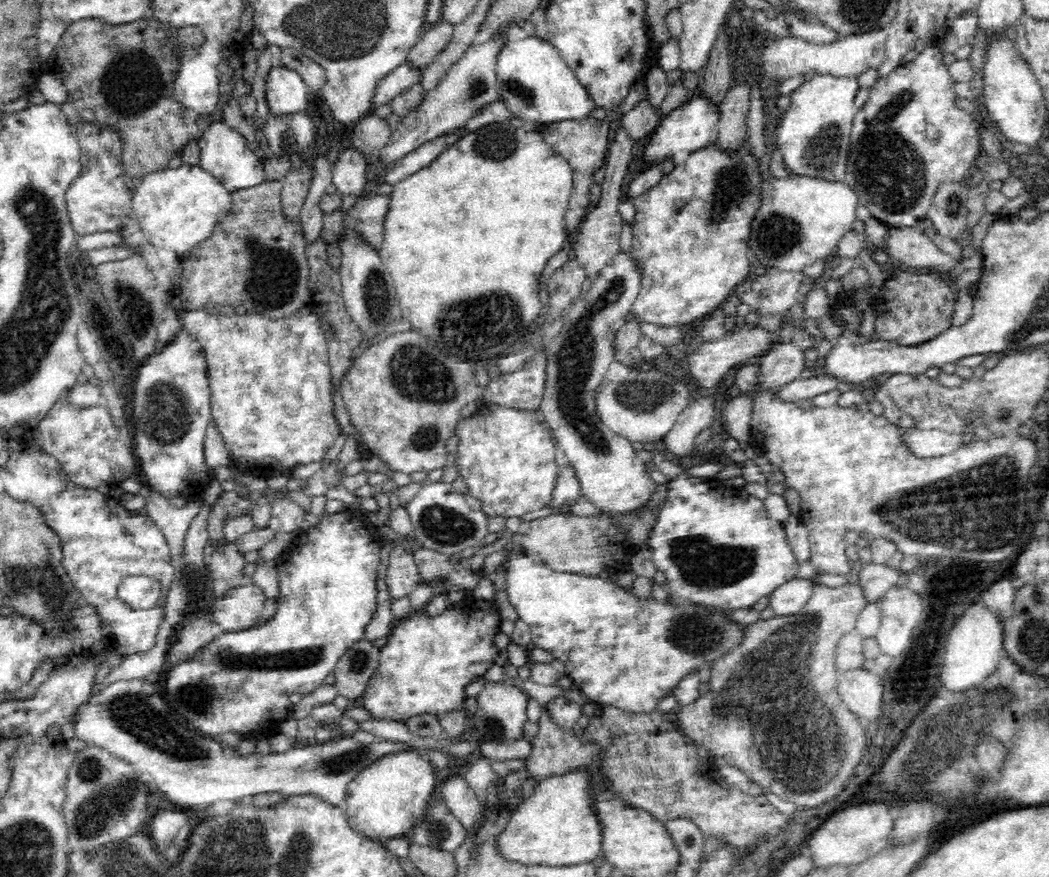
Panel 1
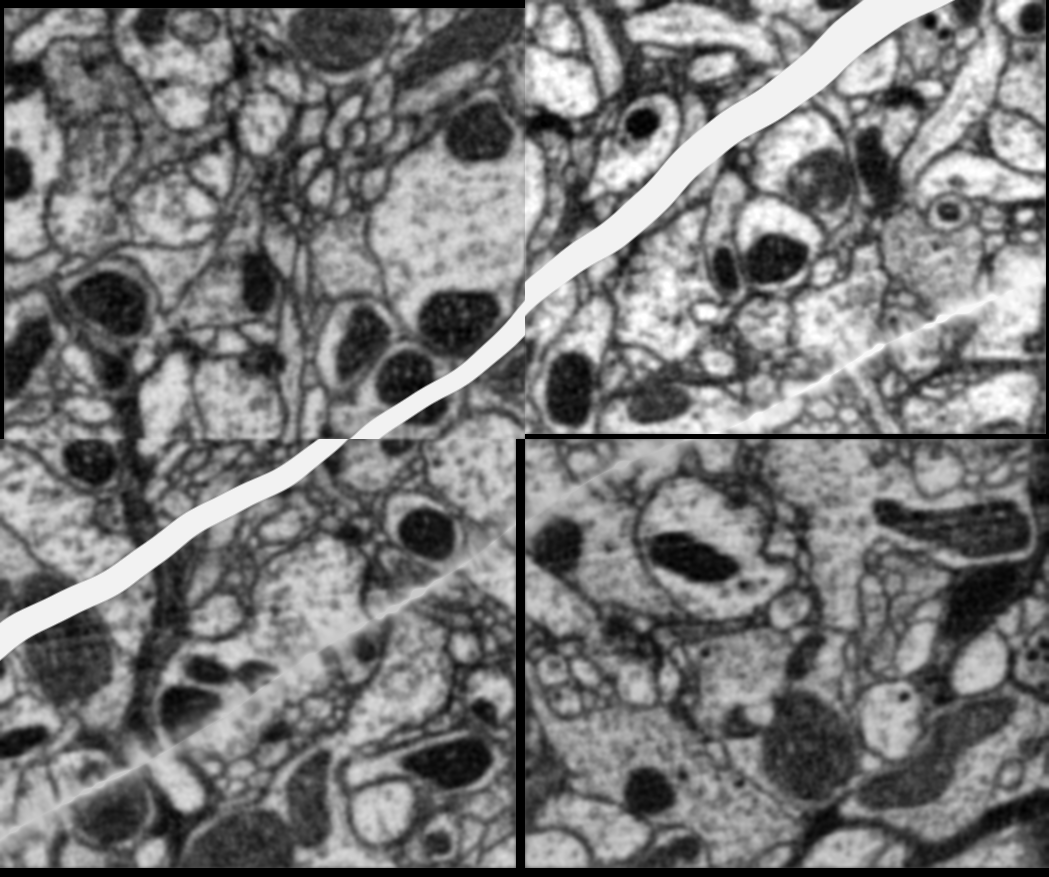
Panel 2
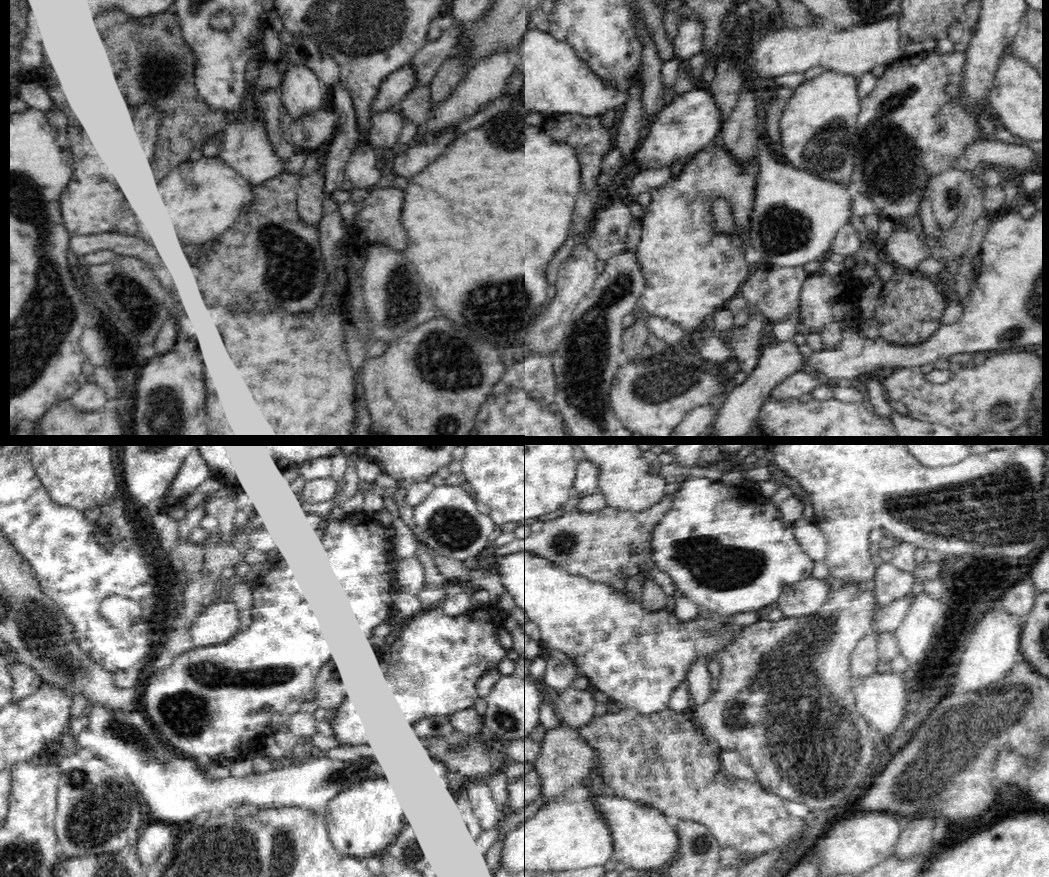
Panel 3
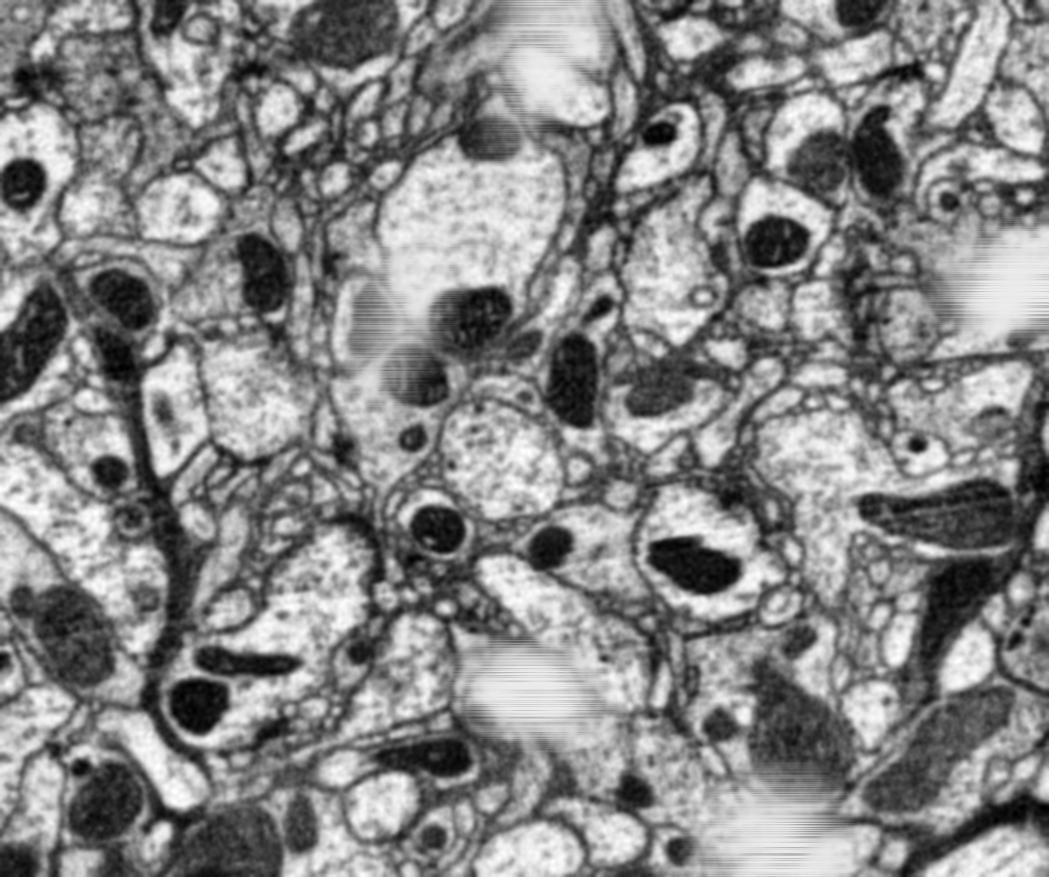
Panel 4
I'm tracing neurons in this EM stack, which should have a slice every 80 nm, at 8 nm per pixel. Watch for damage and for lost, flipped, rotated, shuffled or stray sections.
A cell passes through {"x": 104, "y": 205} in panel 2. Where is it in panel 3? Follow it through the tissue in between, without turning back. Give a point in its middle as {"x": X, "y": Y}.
{"x": 94, "y": 204}

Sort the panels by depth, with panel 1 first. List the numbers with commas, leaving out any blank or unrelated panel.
1, 3, 4, 2

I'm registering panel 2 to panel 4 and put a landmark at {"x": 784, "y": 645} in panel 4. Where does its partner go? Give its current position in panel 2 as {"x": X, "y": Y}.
{"x": 796, "y": 643}

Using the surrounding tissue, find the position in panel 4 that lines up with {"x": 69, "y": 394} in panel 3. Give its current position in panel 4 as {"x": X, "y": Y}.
{"x": 67, "y": 395}

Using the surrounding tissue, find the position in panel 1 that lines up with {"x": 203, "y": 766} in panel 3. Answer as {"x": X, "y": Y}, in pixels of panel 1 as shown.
{"x": 215, "y": 754}

